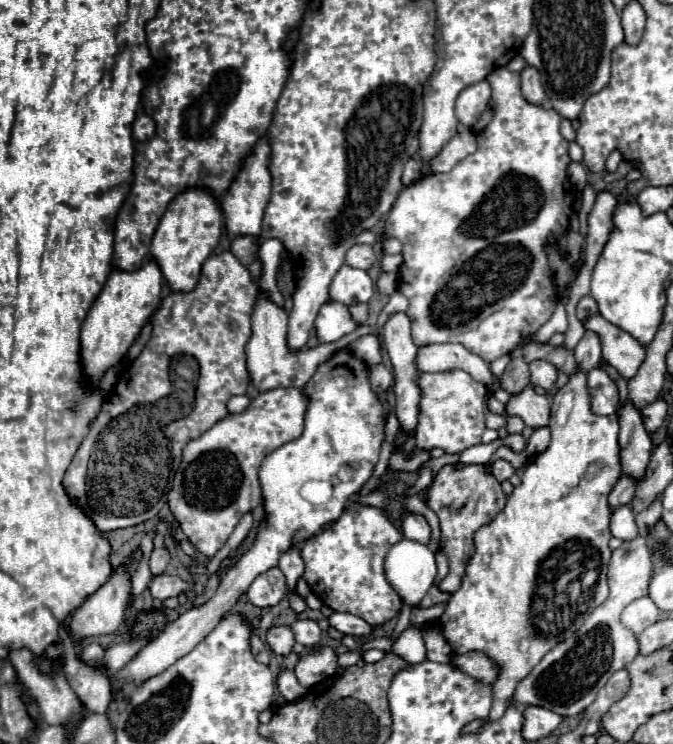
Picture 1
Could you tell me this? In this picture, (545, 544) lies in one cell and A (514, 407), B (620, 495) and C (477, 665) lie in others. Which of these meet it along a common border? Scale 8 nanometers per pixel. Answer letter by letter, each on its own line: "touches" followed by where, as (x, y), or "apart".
A: touches (550, 406)
B: touches (609, 493)
C: touches (486, 655)

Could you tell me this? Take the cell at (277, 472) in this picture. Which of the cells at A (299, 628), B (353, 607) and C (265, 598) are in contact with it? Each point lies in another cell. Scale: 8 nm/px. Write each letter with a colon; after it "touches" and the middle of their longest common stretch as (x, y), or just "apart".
A: apart
B: touches (341, 513)
C: touches (257, 576)

